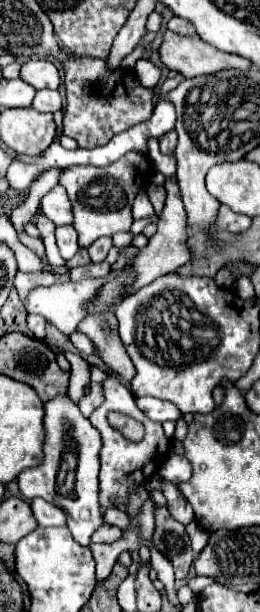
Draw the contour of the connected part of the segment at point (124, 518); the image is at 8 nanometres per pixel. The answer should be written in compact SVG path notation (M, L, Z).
M106 510L106 512L104 512L104 522L106 522L106 524L114 524L114 526L118 526L120 530L126 530L126 526L130 524L130 518L128 518L128 514L122 512L122 510Z

